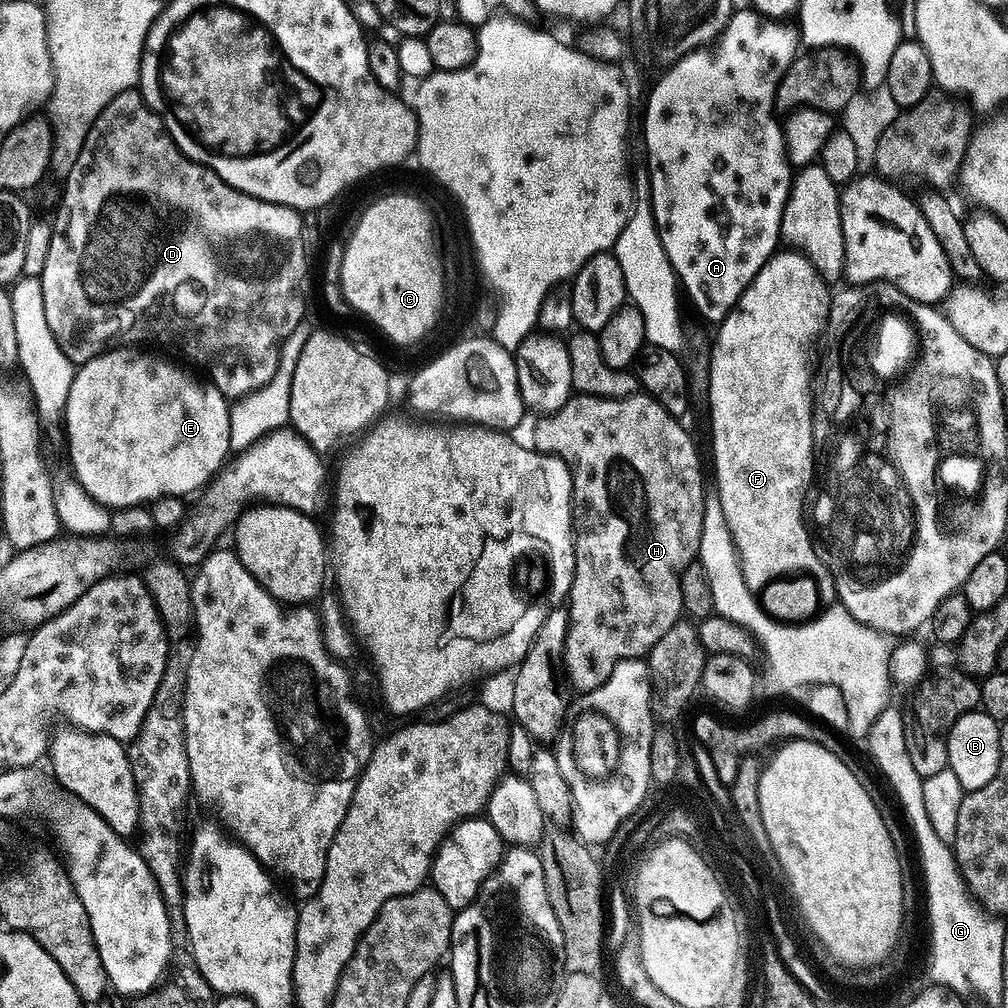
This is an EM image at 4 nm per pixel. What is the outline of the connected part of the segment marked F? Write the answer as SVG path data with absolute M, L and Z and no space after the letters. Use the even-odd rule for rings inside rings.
M780 250L773 254L769 260L762 266L762 270L758 270L758 274L750 282L750 286L742 294L742 298L738 298L738 302L734 307L728 311L728 317L725 320L720 321L718 327L715 329L716 332L716 344L711 345L710 353L711 360L709 361L709 390L706 397L706 404L708 408L712 411L712 464L716 467L716 488L714 488L715 495L720 497L722 504L722 514L726 518L726 526L730 530L732 535L732 541L736 547L736 556L740 560L740 569L742 570L742 578L744 579L744 584L749 588L752 593L756 594L761 591L764 587L767 586L772 580L779 580L781 577L791 577L793 574L807 574L816 580L816 584L820 589L820 598L824 602L832 602L837 599L835 582L834 578L830 574L828 567L824 565L818 558L818 554L814 550L812 545L812 537L810 535L810 529L807 524L804 522L804 514L806 511L806 493L813 487L814 484L814 453L812 451L812 413L814 411L814 400L812 404L812 343L820 336L820 331L827 329L830 324L830 309L831 309L831 300L832 296L830 295L830 286L828 283L820 277L818 270L807 260L802 253L795 250Z

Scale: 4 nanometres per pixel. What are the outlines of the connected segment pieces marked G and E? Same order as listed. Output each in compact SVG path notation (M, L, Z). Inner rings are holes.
M889 706L874 720L876 747L872 760L888 779L887 787L903 797L909 815L920 835L919 853L924 855L924 867L928 873L928 889L931 889L931 921L935 924L935 963L931 966L931 979L958 993L961 989L977 988L978 994L992 1006L999 1005L1000 995L1006 991L1004 984L1004 924L999 915L981 907L976 897L968 891L960 867L949 844L934 834L922 800L925 777L914 770L910 754L906 754L906 730L904 714L898 707Z
M121 346L119 348L110 348L107 352L102 353L101 356L95 356L94 358L90 358L86 363L79 365L76 370L76 377L74 378L74 382L70 386L70 398L66 402L66 406L64 407L64 414L62 417L62 424L65 424L68 427L68 456L72 459L72 472L71 475L77 480L85 490L87 490L93 498L97 500L99 504L104 505L105 508L109 510L118 509L118 508L126 508L126 507L134 507L136 505L147 505L149 502L158 499L160 496L179 496L181 498L187 497L187 492L196 492L199 493L201 489L205 487L211 481L212 477L216 475L217 472L220 471L221 468L224 467L226 461L230 456L230 414L228 413L228 409L230 407L229 401L225 396L217 390L211 382L205 382L199 380L196 376L191 376L188 372L183 372L182 369L179 368L176 364L171 364L168 360L159 360L156 356L151 356L150 353L144 352L148 350L137 350L132 346Z

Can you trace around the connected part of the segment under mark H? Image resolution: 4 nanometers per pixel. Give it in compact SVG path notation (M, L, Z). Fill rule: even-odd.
M572 394L560 409L556 412L550 412L539 417L540 421L532 428L532 440L530 440L531 447L535 448L537 452L542 452L546 456L558 456L564 461L567 466L569 474L572 476L572 527L574 529L574 543L576 546L576 569L574 570L574 578L572 579L572 588L568 591L568 599L566 607L568 610L568 633L566 634L566 642L564 643L564 667L563 671L568 672L567 683L573 684L576 687L577 693L589 692L598 686L602 686L602 682L606 682L606 678L610 678L610 674L614 670L614 666L623 660L639 660L647 657L648 651L654 646L654 642L658 642L658 638L662 638L662 634L666 634L666 630L670 630L670 626L674 626L682 618L682 613L685 611L682 600L682 578L683 571L697 559L699 554L699 538L702 535L703 522L703 508L706 491L704 491L704 472L700 469L700 456L696 453L696 444L692 441L692 436L683 428L681 421L675 416L671 416L665 408L656 401L653 396L647 394L637 394L634 396L627 396L626 398L618 398L611 400L610 398L602 398L601 396L585 396L583 394Z

